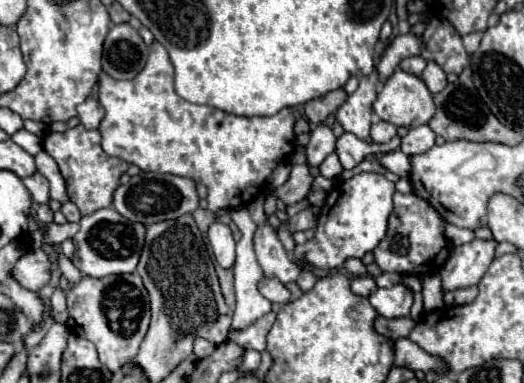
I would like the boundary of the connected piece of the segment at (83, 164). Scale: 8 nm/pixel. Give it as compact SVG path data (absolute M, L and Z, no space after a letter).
M79 124L75 128L67 128L65 132L47 132L43 136L43 150L57 162L67 184L67 194L83 216L111 206L113 192L117 190L119 178L129 164L103 152L99 130L87 130Z

